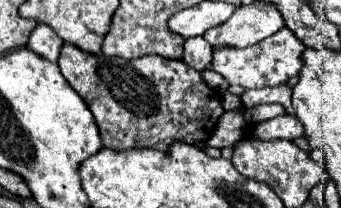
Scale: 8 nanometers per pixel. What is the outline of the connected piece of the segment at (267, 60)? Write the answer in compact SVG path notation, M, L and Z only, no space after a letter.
M290 28L278 30L274 36L244 48L244 50L234 50L234 48L220 48L214 50L214 60L212 60L212 70L222 74L230 84L240 84L244 88L264 88L264 86L278 86L292 76L298 76L302 68L302 52L306 46L290 32Z

